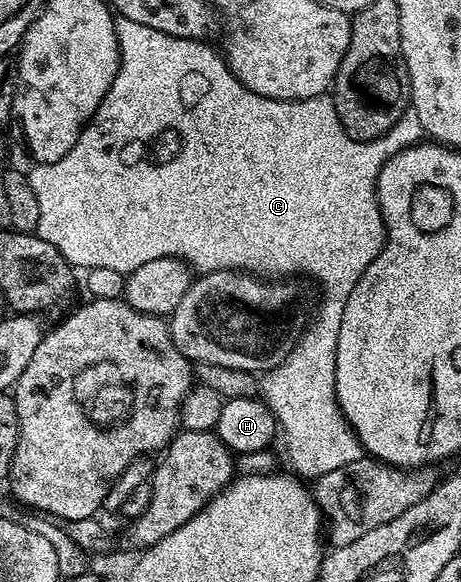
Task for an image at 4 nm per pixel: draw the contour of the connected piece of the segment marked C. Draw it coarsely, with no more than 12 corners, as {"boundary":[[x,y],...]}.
{"boundary":[[116,19],[74,149],[27,172],[76,269],[320,279],[263,372],[291,470],[365,458],[338,329],[411,109],[352,139],[207,42]]}

